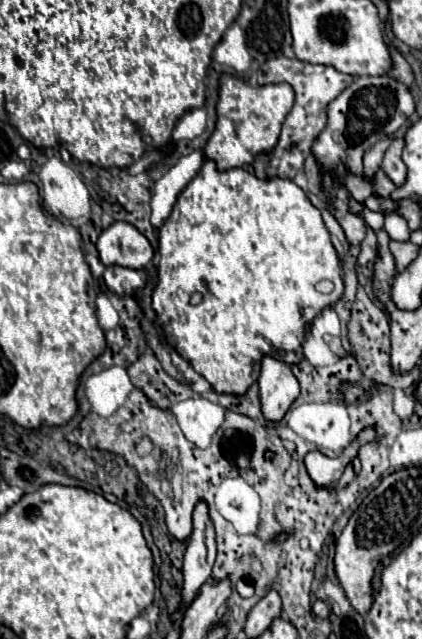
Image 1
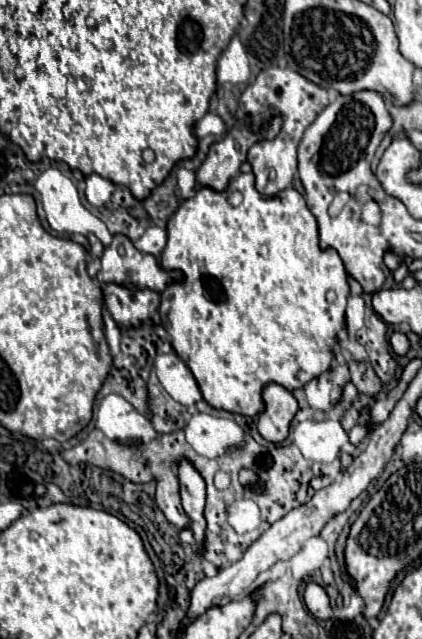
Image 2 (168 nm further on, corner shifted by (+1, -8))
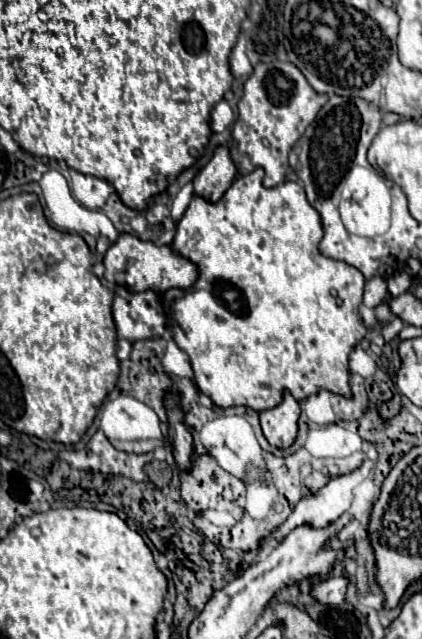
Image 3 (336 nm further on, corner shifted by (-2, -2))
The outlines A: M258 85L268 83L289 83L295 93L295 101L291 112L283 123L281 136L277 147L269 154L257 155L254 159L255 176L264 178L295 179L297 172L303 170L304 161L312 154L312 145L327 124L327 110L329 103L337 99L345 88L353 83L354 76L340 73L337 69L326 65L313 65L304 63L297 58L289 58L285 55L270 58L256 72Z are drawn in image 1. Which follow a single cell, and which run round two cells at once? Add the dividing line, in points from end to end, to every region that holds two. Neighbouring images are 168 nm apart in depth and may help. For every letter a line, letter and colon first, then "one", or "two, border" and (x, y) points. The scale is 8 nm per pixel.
A: one

